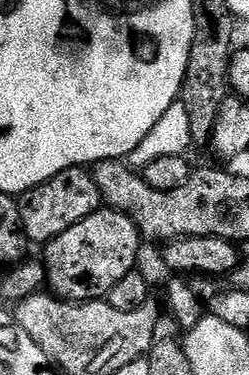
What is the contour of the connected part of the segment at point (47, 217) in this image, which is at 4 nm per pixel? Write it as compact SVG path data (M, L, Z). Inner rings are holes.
M85 166L64 168L64 172L56 172L52 180L44 180L44 184L36 184L36 188L28 188L17 195L20 224L27 239L31 243L45 244L60 236L60 232L68 232L72 224L80 224L88 216L103 209L100 188L96 188L93 173Z

